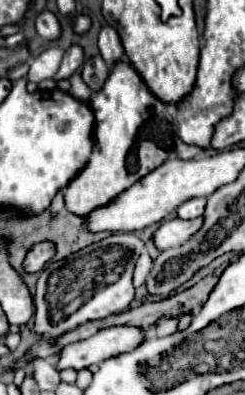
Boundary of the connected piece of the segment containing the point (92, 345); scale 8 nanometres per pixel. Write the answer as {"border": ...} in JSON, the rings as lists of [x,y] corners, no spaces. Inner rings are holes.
{"border":[[[108,327],[92,335],[90,339],[70,343],[58,355],[58,369],[84,369],[94,363],[106,361],[108,357],[116,357],[120,353],[128,353],[146,339],[146,331],[142,327]]]}

